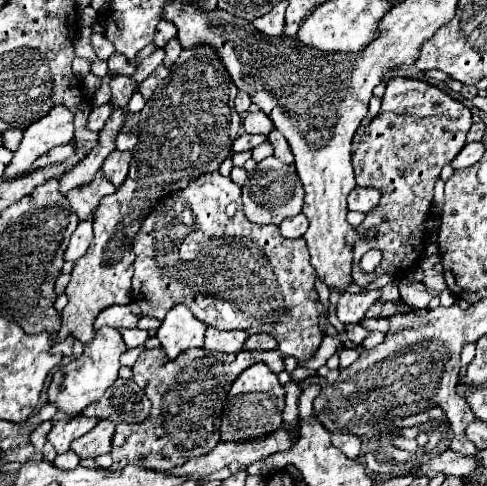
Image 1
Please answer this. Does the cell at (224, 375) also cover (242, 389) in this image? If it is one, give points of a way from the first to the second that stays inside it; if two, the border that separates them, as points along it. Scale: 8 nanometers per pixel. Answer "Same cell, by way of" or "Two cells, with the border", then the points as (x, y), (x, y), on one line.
Two cells, with the border (222, 423), (222, 415), (228, 393), (234, 381), (243, 372), (246, 372), (248, 367), (256, 363), (265, 363), (270, 368), (270, 371), (277, 374)

